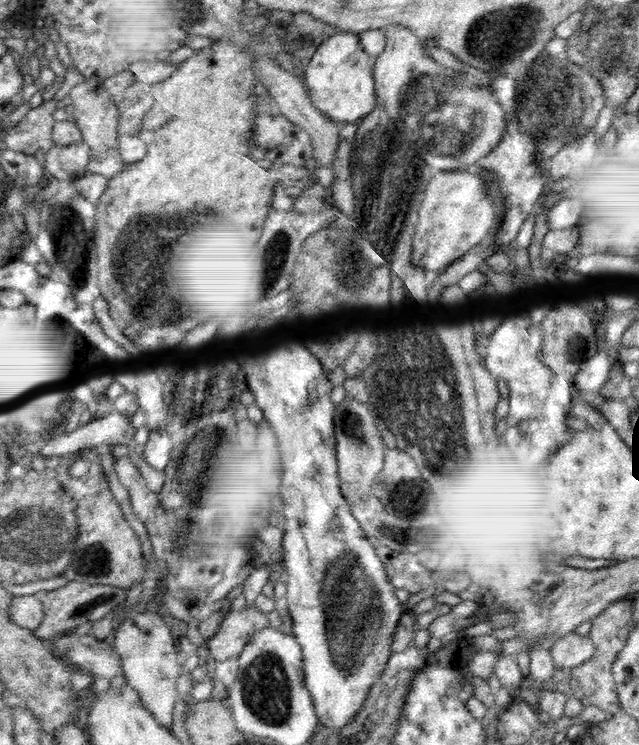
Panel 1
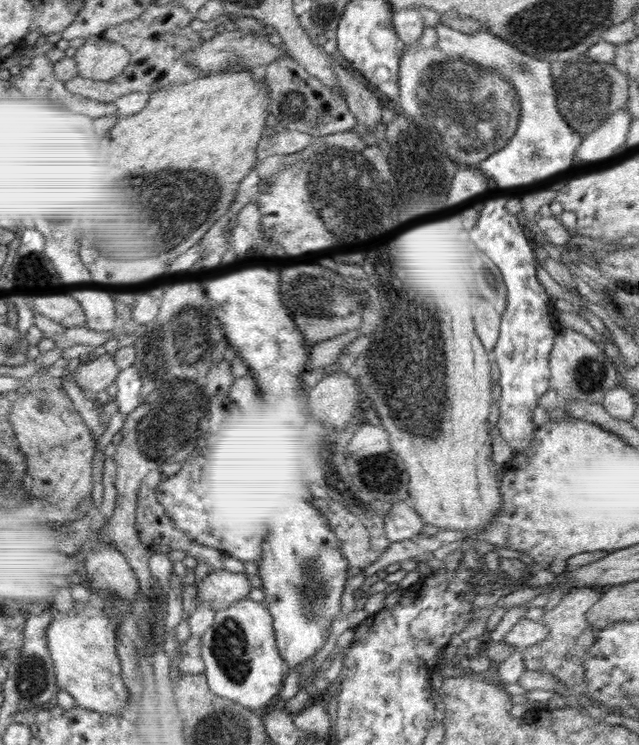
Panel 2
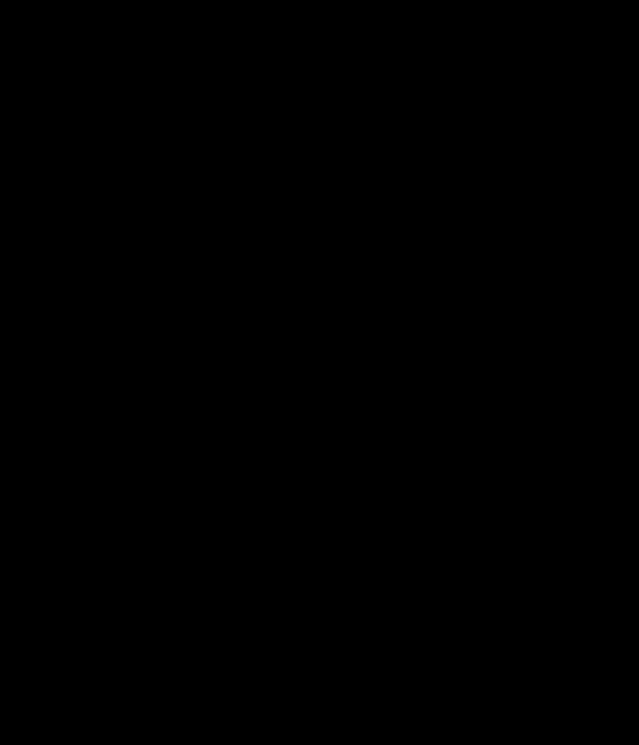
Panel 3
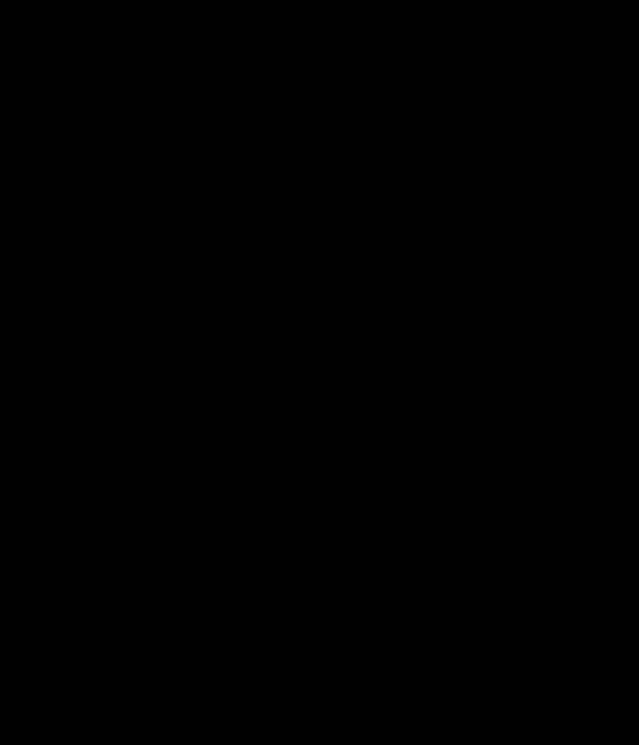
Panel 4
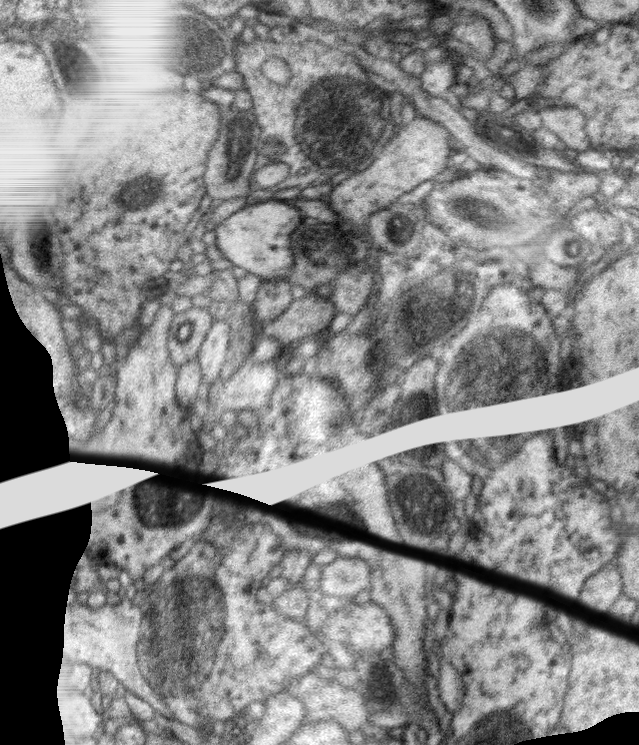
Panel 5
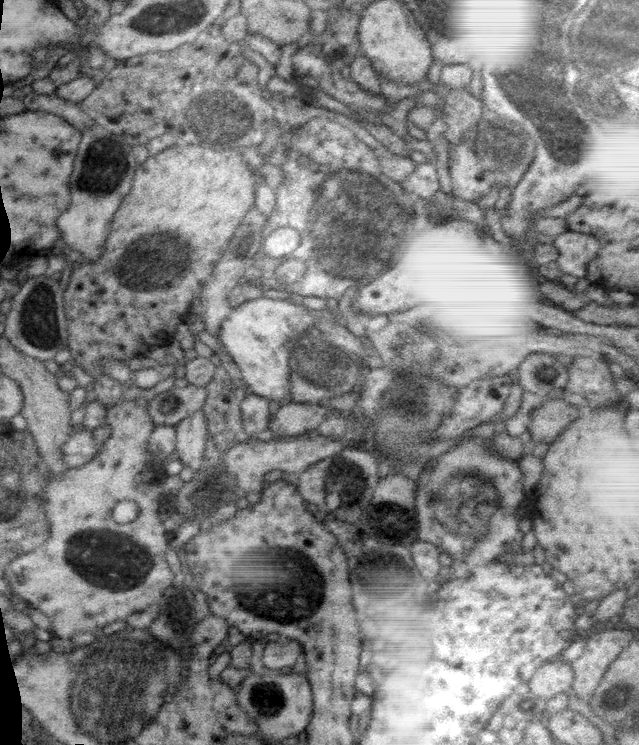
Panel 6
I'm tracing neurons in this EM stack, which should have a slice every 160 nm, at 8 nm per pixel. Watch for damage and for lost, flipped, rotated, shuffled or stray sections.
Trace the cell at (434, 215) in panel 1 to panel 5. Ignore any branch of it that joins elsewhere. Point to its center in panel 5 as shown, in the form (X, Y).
(416, 156)

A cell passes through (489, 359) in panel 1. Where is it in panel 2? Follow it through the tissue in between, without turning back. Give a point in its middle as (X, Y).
(539, 161)

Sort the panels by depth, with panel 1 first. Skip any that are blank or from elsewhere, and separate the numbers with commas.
1, 2, 6, 5

